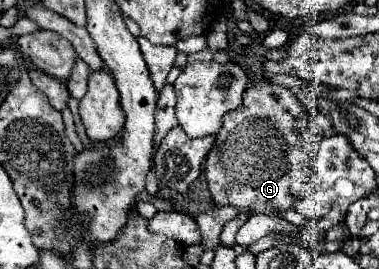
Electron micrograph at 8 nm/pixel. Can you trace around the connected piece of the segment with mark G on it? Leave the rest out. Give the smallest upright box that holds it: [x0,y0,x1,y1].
[206,79,324,217]

